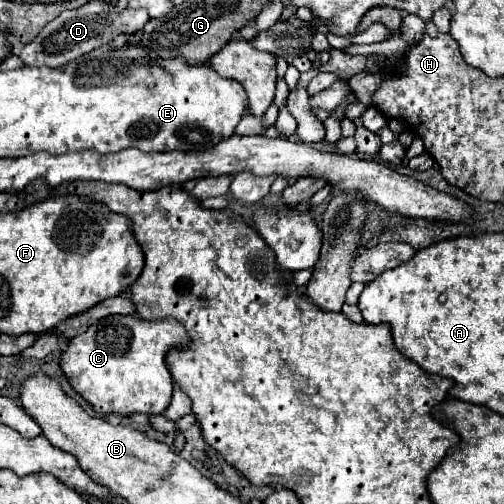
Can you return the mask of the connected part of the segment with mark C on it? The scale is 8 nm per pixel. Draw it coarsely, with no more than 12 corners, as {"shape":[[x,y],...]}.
{"shape":[[110,315],[60,367],[96,413],[164,413],[174,319]]}

